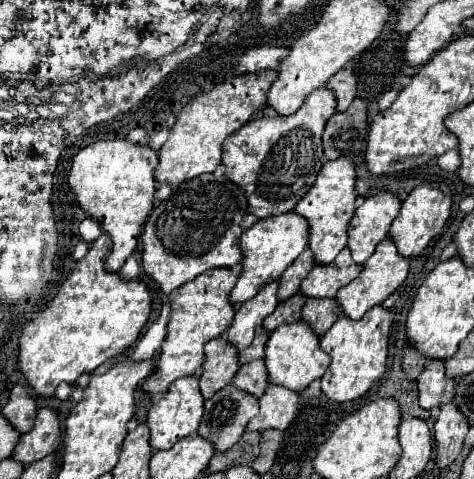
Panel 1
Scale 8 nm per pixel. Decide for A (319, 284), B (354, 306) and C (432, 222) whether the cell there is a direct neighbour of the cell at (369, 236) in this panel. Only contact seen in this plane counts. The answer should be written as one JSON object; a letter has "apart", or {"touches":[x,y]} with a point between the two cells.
{"A":{"touches":[352,256]},"B":{"touches":[374,250]},"C":{"touches":[394,219]}}

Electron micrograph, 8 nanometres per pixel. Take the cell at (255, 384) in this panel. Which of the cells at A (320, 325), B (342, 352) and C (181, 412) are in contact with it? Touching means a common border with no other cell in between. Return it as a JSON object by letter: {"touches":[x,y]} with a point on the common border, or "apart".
{"A":"apart","B":"apart","C":"apart"}

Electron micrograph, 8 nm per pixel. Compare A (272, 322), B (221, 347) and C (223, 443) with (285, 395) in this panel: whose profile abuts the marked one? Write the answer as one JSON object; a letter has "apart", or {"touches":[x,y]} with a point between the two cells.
{"A":"apart","B":"apart","C":{"touches":[255,415]}}

